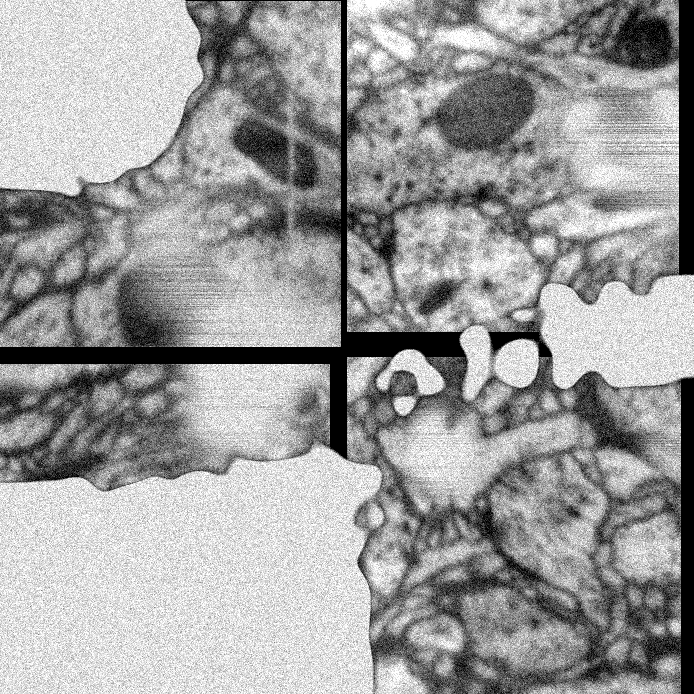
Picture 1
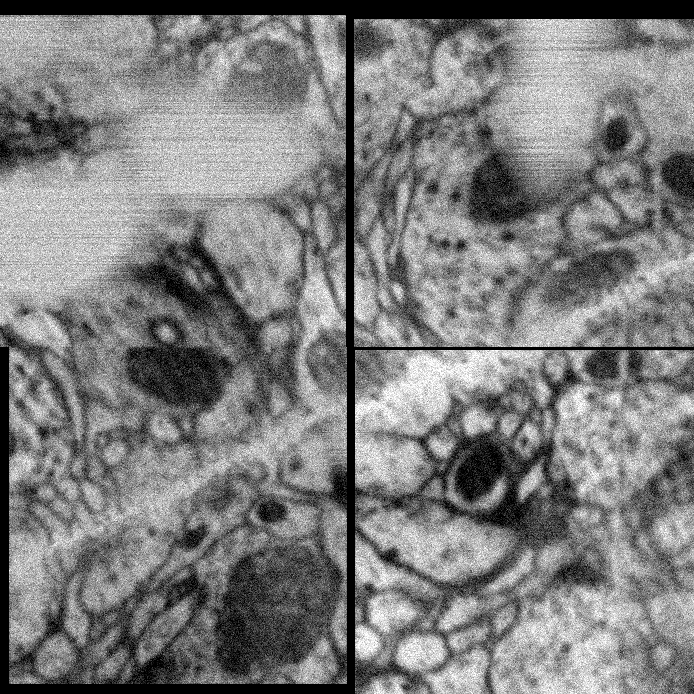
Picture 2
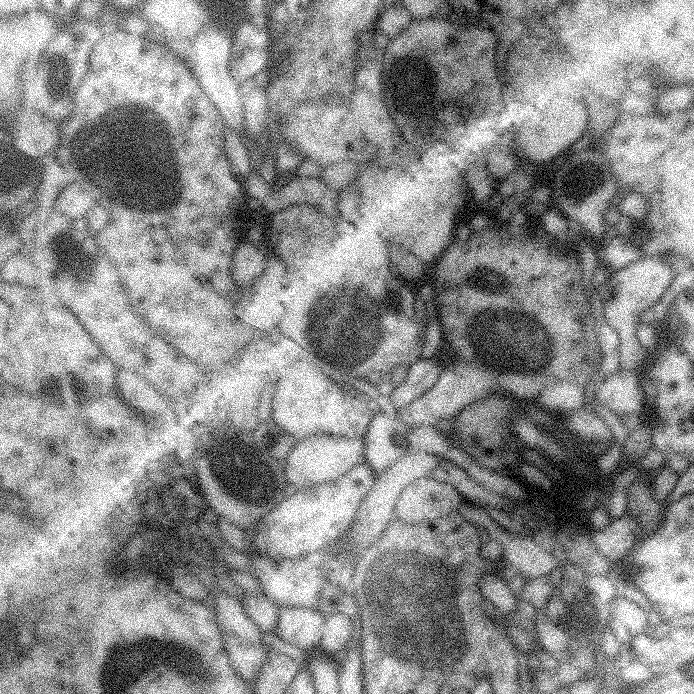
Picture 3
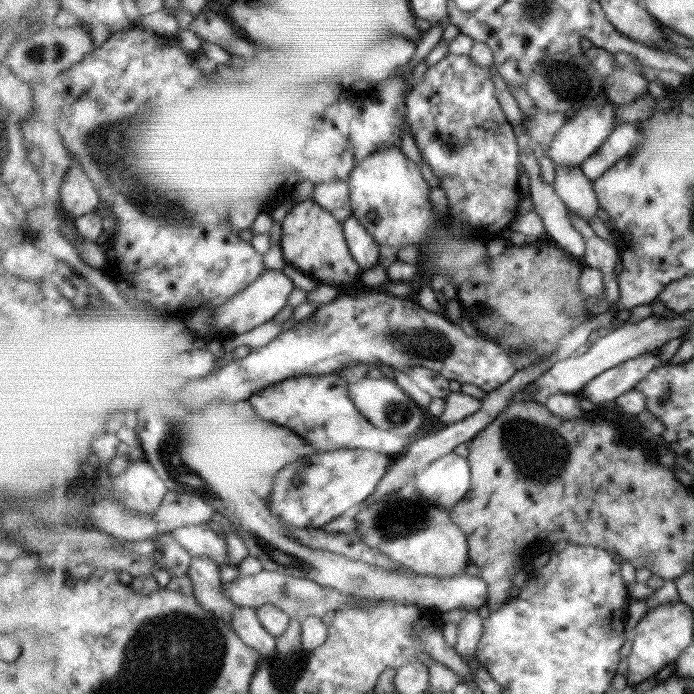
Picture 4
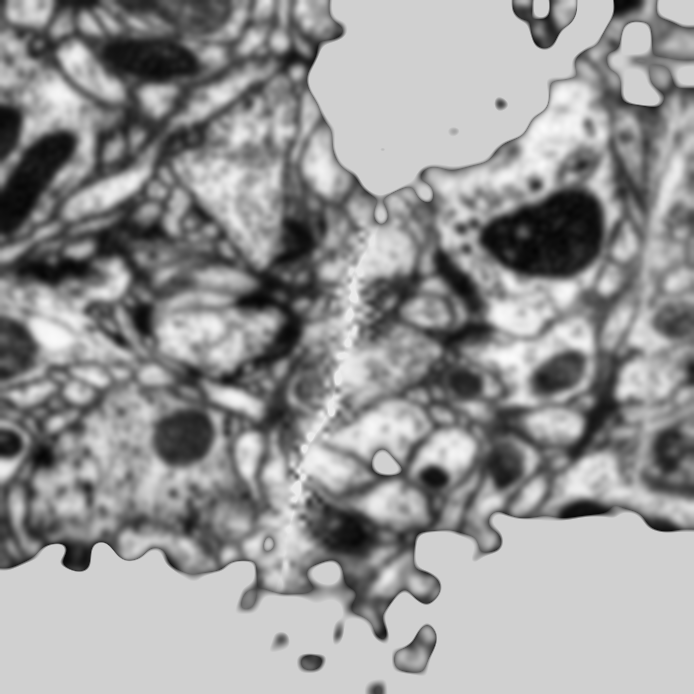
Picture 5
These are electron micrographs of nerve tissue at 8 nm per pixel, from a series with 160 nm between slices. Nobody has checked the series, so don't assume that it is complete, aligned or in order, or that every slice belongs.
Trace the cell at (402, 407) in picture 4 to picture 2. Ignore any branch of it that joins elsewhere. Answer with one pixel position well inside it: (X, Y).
(307, 468)

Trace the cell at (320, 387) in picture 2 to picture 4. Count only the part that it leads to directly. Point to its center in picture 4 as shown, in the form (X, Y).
(374, 329)

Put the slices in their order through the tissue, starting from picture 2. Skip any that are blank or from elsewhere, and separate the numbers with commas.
2, 3, 4, 1, 5

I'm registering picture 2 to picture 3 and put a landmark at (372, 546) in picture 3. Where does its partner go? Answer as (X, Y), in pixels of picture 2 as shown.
(331, 549)

